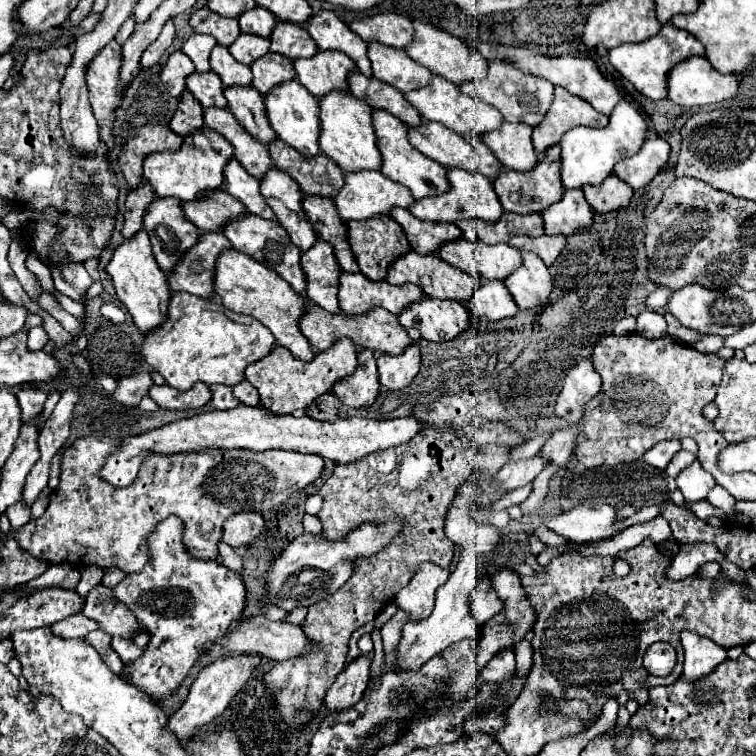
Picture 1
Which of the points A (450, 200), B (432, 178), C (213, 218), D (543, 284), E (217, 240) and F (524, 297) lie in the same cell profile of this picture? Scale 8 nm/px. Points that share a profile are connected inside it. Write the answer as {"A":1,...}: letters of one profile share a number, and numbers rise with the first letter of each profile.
{"A":1,"B":2,"C":3,"D":4,"E":5,"F":4}

